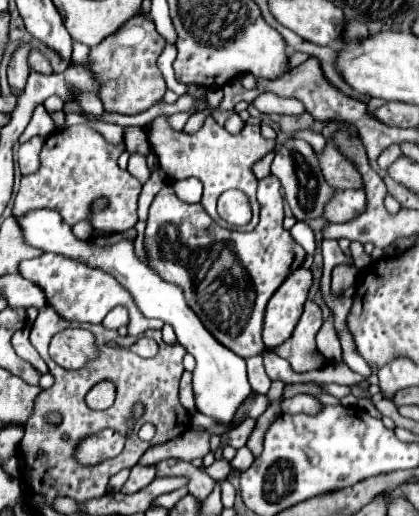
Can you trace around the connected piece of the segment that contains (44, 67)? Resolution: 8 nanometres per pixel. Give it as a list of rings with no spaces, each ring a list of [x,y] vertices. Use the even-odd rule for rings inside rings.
[[[32,49],[30,51],[30,57],[28,57],[28,65],[32,67],[32,69],[38,69],[40,73],[52,73],[52,65],[50,65],[50,61],[44,57],[44,53],[40,51],[40,49]]]

